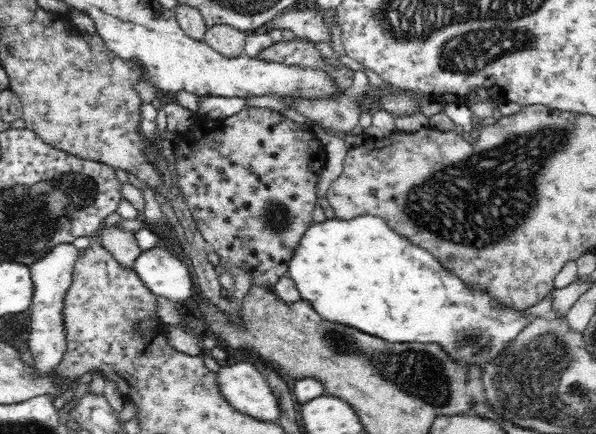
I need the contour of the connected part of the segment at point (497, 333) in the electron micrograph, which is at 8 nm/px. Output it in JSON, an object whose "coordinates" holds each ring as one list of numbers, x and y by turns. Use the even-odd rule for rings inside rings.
{"coordinates":[[361,215,349,220,332,218,322,222,312,222,310,227,304,232,302,239,298,242,298,247,294,249,294,254,289,259,287,275,296,284,296,289,300,292,301,299,310,301,310,305,324,317,326,321,332,323,342,323,364,331,368,335,374,335,380,339,384,339,390,343,434,343,436,346,444,348,444,352,450,354,450,358,464,364,468,370,476,363,481,364,481,369,490,363,496,355,501,351,532,321,528,318,528,314,524,314,527,309,514,309,513,307,505,307,499,301,495,301,485,291,475,289,466,285,457,275,448,273,446,269,442,269,442,265,422,247,416,247,412,243,408,243,404,237,400,237,398,233,394,233,382,218,375,215]]}

